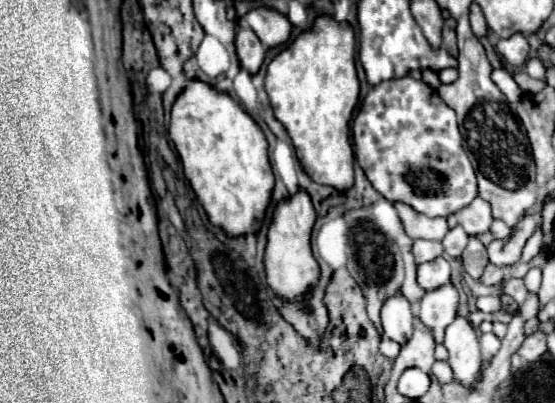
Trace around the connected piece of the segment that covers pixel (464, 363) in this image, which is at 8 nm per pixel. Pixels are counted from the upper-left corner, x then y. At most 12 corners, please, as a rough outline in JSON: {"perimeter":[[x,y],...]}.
{"perimeter":[[457,315],[443,345],[455,379],[471,385],[481,371],[479,341]]}

